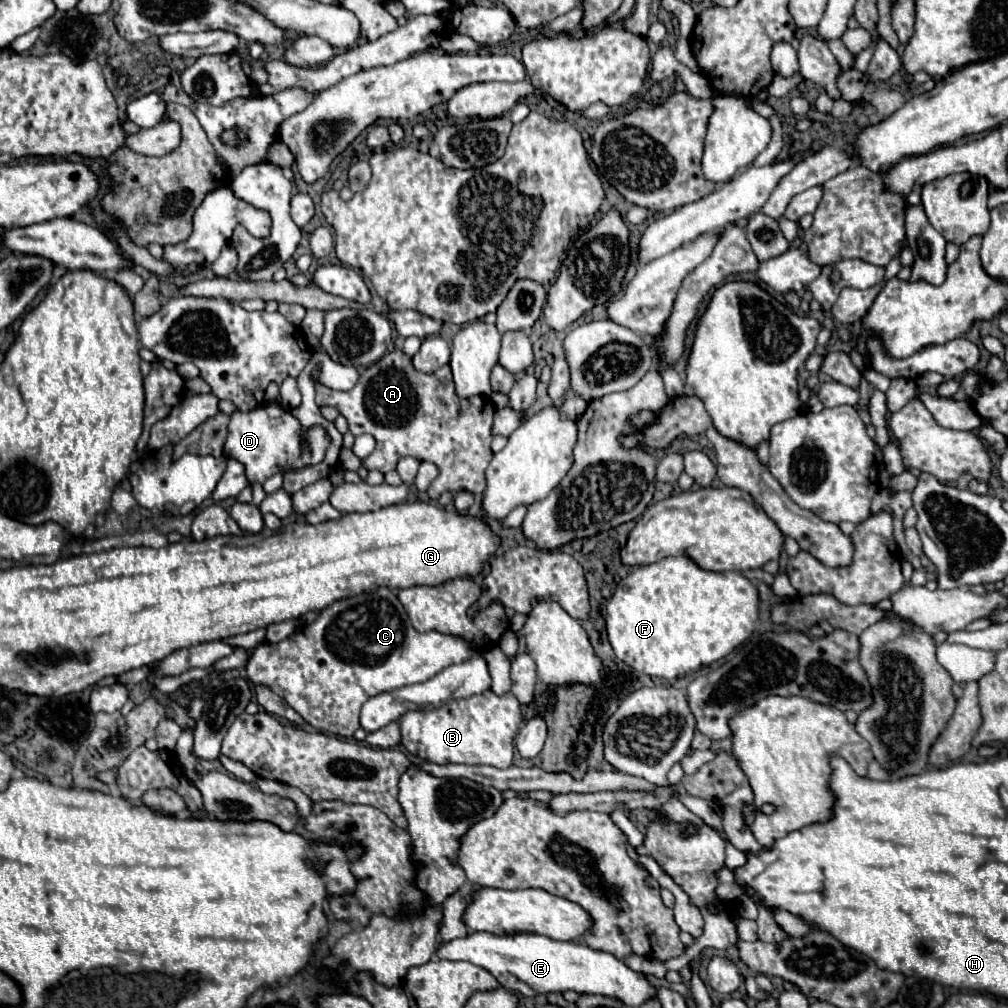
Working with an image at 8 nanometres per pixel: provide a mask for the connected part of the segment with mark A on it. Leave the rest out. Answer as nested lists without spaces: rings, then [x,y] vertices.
[[[393,350],[367,366],[353,390],[339,392],[323,386],[317,368],[313,370],[313,380],[319,406],[337,408],[339,414],[347,418],[353,436],[367,432],[377,440],[373,454],[363,460],[367,470],[385,474],[397,468],[399,458],[413,456],[419,462],[435,464],[439,470],[439,476],[429,488],[431,500],[437,500],[443,492],[467,490],[471,494],[483,494],[485,468],[493,458],[489,446],[493,440],[491,424],[495,406],[487,398],[469,398],[463,414],[463,402],[455,396],[449,366],[443,366],[433,374],[423,374],[413,368],[413,362],[405,352]]]

